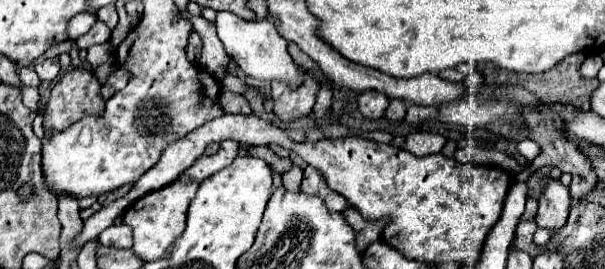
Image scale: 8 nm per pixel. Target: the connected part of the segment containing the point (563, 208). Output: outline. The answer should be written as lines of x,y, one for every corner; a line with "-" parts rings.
543,177
541,179
541,199
539,199
539,211
537,211
537,225
545,227
549,231
561,229
567,223
571,207
571,195
569,189
563,187
557,179

